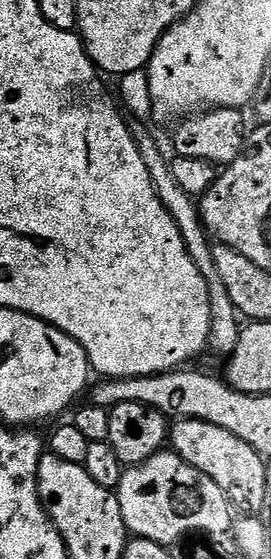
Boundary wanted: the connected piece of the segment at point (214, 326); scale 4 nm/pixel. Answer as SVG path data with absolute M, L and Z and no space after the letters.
M135 121L132 123L131 129L133 139L137 141L139 152L147 164L147 172L151 172L151 184L155 184L155 192L159 196L159 200L163 200L167 212L171 212L171 220L175 220L175 228L179 228L179 236L183 236L183 244L187 244L187 252L191 256L191 260L195 260L195 268L199 268L199 272L203 272L203 276L207 280L209 299L211 300L211 332L209 333L208 349L214 350L221 360L228 359L229 355L235 352L235 344L241 335L243 322L235 304L227 294L227 289L223 286L223 281L219 278L219 272L216 271L211 235L205 225L201 223L201 211L198 203L187 192L183 192L183 188L179 188L179 180L175 180L175 172L170 159L168 157L165 159L165 154L161 151L160 144L153 139L152 132L143 123Z

